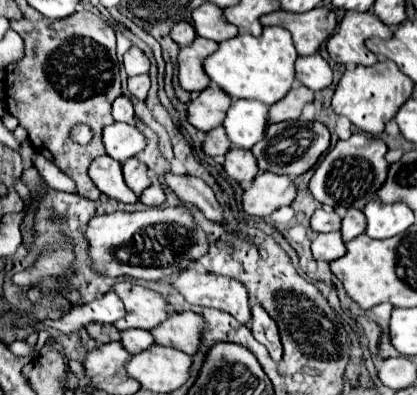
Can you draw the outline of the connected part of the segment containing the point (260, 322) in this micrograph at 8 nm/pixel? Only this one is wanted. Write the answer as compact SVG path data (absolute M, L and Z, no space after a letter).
M260 305L252 307L252 335L270 351L270 357L276 363L282 359L282 343L278 337L278 327Z

